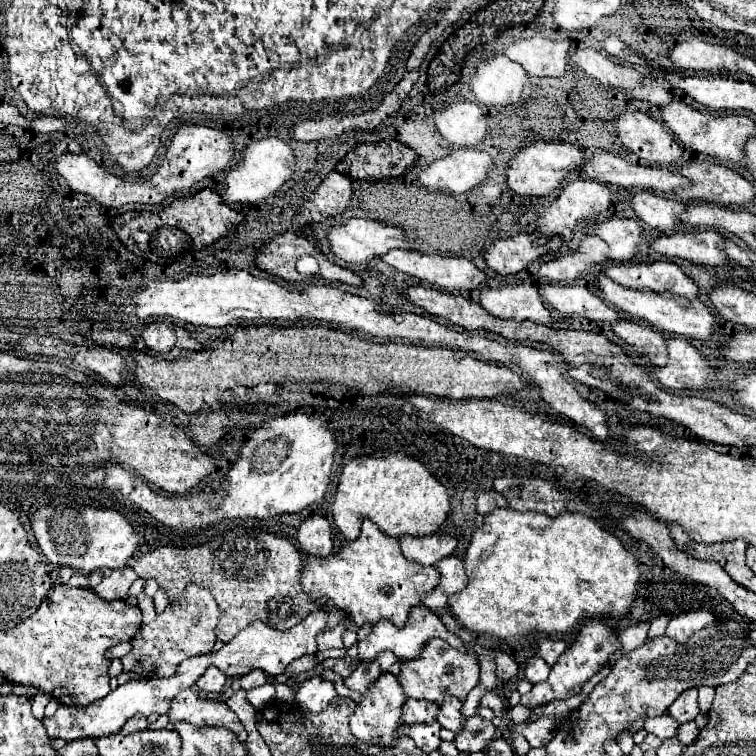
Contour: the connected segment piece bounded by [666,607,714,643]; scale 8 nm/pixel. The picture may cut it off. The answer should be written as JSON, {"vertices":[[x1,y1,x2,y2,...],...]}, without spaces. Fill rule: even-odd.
{"vertices":[[692,607,692,609,682,611,670,619,666,635,684,643,684,641,688,641,688,637,692,637,694,631,698,631,710,623,714,623,712,611,708,611,704,607,696,607,696,609]]}

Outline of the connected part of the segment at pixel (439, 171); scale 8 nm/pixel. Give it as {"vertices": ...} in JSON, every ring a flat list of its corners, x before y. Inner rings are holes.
{"vertices":[[464,147,422,167,416,177,422,185,434,191,448,191,456,187,470,189,480,185,480,181,486,181,490,165,492,157,488,153]]}

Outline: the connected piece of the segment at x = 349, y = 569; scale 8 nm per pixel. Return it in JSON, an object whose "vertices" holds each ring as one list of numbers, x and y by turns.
{"vertices":[[364,519,360,537,346,543,332,557,322,561,304,557,300,573,304,593,310,593,312,599,330,599,336,607,344,609,356,625,390,619,396,627,402,627,410,609,420,603,420,595,434,589,438,581,440,575,434,567,420,567,414,561,408,561,400,553,398,539,380,531,370,519]]}

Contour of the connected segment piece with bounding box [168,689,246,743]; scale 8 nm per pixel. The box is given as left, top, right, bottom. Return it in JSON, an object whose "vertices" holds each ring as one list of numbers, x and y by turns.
{"vertices":[[192,689,178,693,172,699,172,707,168,713,170,713,170,727,176,721,188,721,196,727,204,727,204,725,224,727,224,729,232,731,240,743,246,741,244,725,240,723,236,713,224,701,204,699,198,693,194,693]]}

